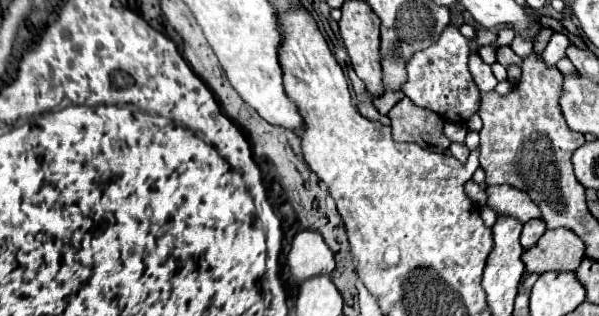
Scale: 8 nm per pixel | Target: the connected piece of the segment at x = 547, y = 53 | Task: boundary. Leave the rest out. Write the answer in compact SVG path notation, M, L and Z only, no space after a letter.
M553 33L549 45L543 51L543 59L547 65L555 65L559 59L565 57L565 51L569 47L569 39L565 33Z

